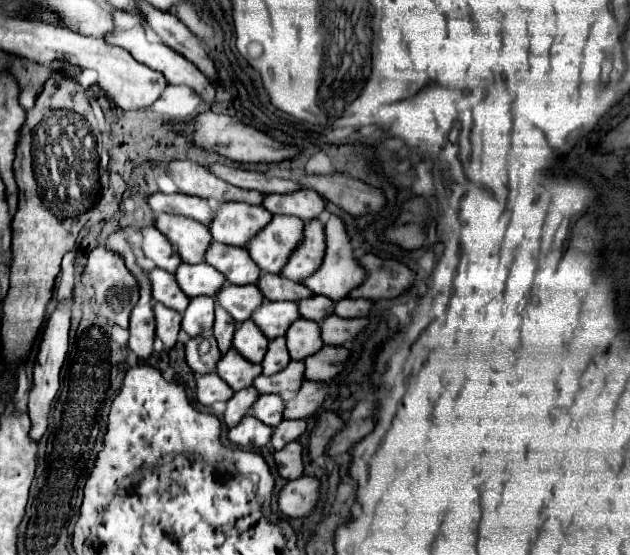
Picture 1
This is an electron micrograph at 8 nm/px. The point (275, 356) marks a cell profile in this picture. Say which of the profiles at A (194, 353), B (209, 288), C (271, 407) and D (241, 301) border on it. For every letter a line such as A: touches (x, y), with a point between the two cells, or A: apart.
A: apart
B: apart
C: apart
D: apart

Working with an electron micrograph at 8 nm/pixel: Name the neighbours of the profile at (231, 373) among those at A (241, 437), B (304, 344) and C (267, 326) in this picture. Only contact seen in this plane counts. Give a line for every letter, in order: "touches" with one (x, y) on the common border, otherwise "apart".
A: apart
B: apart
C: apart

